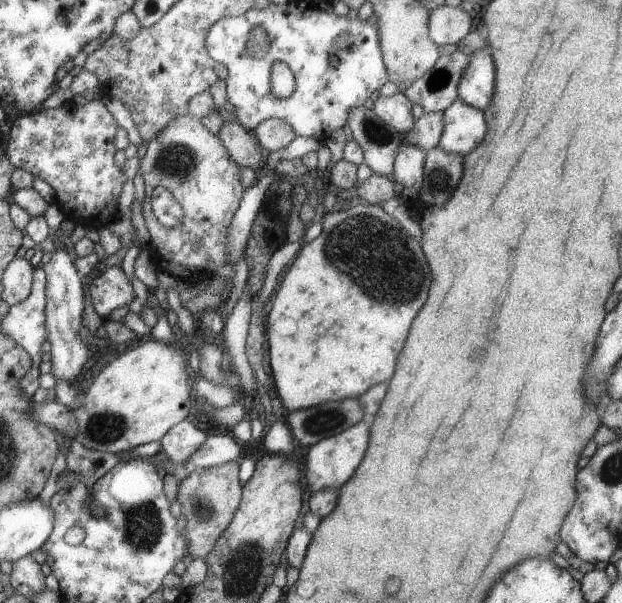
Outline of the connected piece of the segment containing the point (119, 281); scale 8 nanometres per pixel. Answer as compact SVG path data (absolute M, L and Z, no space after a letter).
M102 268L91 281L89 293L92 308L103 321L114 308L120 308L132 300L132 287L122 268Z

